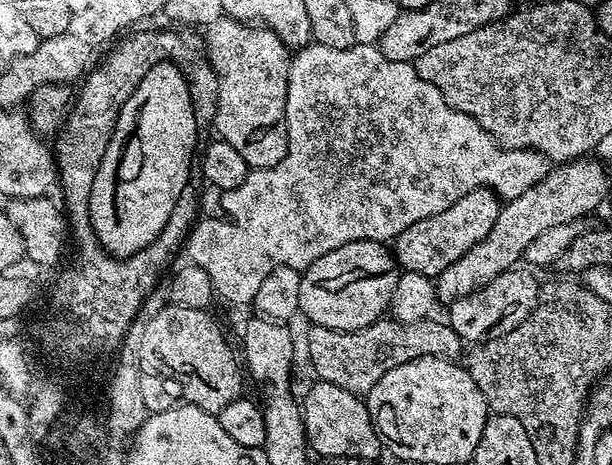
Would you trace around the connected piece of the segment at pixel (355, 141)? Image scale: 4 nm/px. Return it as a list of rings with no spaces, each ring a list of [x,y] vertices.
[[[310,43],[305,48],[296,50],[289,63],[285,122],[289,146],[284,159],[270,169],[250,169],[247,179],[243,179],[239,187],[224,190],[221,194],[223,215],[198,220],[192,226],[187,238],[188,260],[207,273],[213,284],[214,294],[218,298],[222,297],[223,300],[230,301],[233,305],[248,306],[253,296],[259,291],[259,287],[263,287],[263,279],[267,279],[267,275],[271,275],[275,267],[286,265],[292,269],[304,271],[308,265],[315,263],[315,259],[327,255],[327,251],[335,251],[343,247],[343,243],[392,242],[400,233],[407,231],[411,223],[419,223],[419,219],[427,219],[431,215],[439,215],[439,211],[447,211],[451,203],[459,203],[463,195],[476,189],[491,189],[498,197],[510,201],[523,195],[523,191],[535,187],[535,183],[542,181],[551,168],[549,158],[535,152],[534,149],[503,148],[490,133],[483,127],[479,127],[479,123],[475,123],[475,119],[471,119],[471,115],[463,115],[463,111],[455,111],[455,107],[451,107],[447,99],[439,95],[439,87],[435,87],[435,83],[427,83],[427,79],[417,74],[416,64],[387,59],[387,55],[383,55],[377,45],[355,44],[345,50],[340,50]]]

